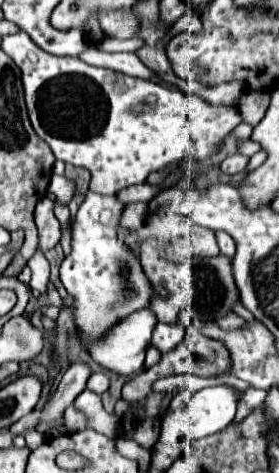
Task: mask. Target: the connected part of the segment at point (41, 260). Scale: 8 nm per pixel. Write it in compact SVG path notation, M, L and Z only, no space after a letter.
M37 248L37 252L33 254L33 258L27 262L27 266L31 268L31 280L29 286L33 290L37 290L41 296L47 296L47 284L49 284L49 262L43 256L43 252Z

